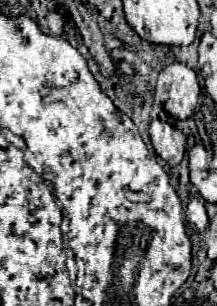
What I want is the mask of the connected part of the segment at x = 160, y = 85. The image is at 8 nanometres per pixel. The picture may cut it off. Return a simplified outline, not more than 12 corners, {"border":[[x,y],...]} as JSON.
{"border":[[174,61],[160,71],[154,97],[172,117],[196,109],[198,75]]}

